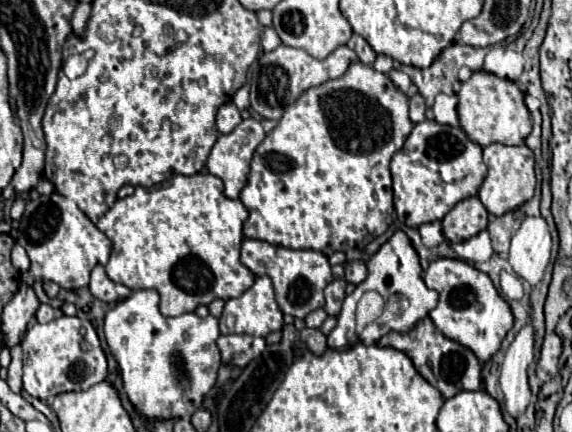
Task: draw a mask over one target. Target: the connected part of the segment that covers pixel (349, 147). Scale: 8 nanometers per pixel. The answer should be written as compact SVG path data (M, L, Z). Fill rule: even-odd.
M361 61L353 63L343 77L307 89L291 109L285 109L279 125L267 133L253 155L251 175L241 191L241 203L249 211L243 235L289 249L315 249L327 257L335 251L361 251L383 235L391 227L395 211L389 163L413 129L407 101L407 95L395 89L387 75Z

